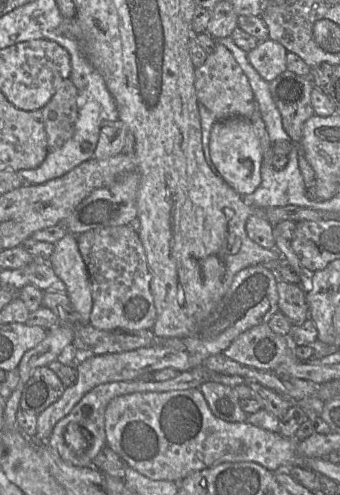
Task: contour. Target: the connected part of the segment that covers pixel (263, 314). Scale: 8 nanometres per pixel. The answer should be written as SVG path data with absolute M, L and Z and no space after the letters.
M254 265L242 269L234 276L230 287L211 315L202 323L202 328L196 334L183 338L183 346L153 346L128 352L81 357L81 362L73 365L78 373L76 383L66 387L63 395L56 402L37 415L35 442L46 442L57 422L67 416L82 397L94 387L117 381L148 379L152 373L165 368L173 368L179 372L191 370L202 365L209 356L222 353L246 330L260 324L267 324L278 311L277 276L274 270L268 265Z

